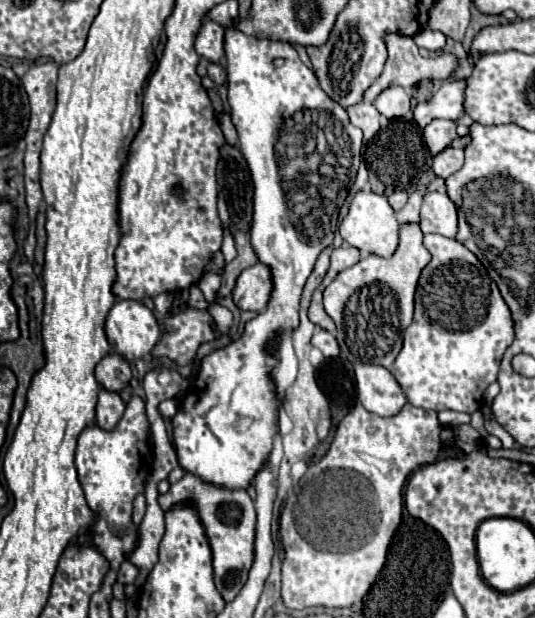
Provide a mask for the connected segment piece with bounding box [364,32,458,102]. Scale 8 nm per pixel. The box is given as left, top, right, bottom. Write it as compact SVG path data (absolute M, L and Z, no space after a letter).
M390 32L390 34L384 34L384 42L386 42L386 48L388 48L388 60L386 60L384 70L378 76L378 80L364 92L364 100L374 102L380 96L382 90L392 88L392 86L412 88L422 80L436 80L436 78L438 80L448 80L454 74L454 70L458 68L458 58L454 54L438 54L434 58L422 58L418 54L418 46L414 44L412 38L406 38L406 36Z

